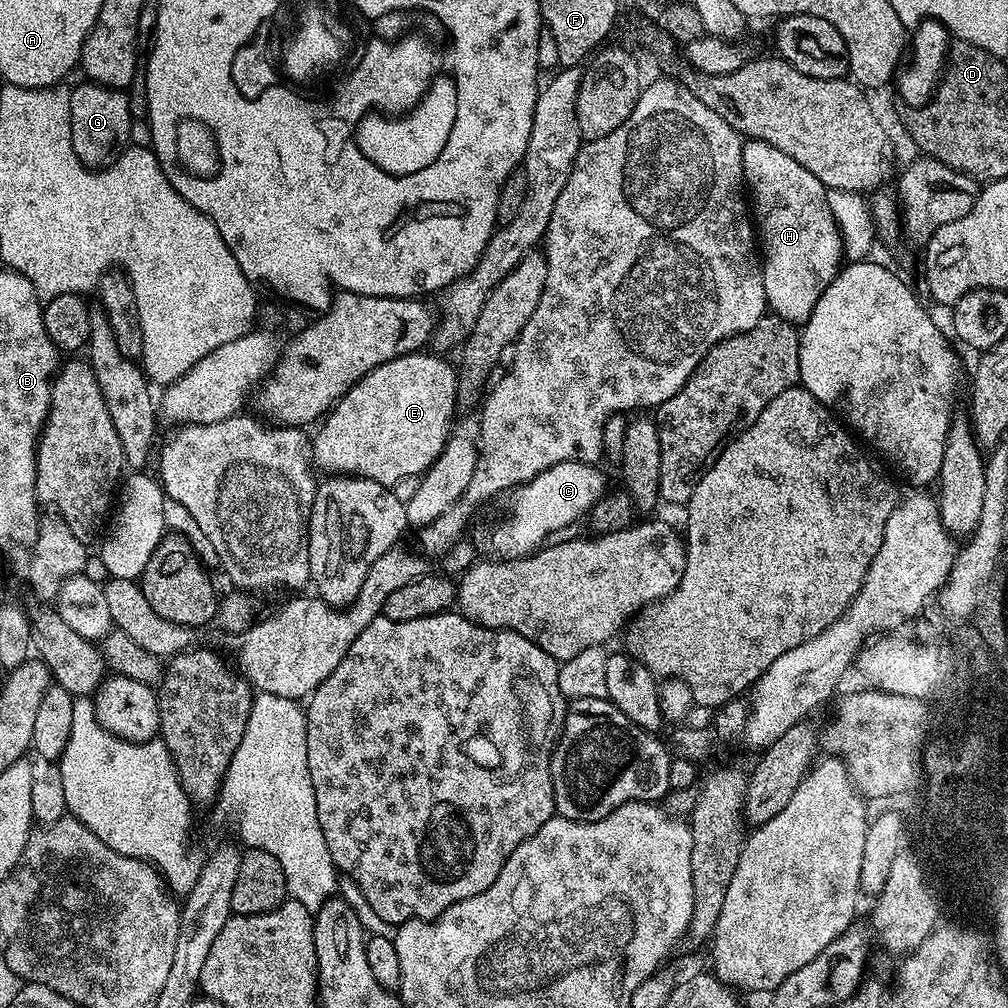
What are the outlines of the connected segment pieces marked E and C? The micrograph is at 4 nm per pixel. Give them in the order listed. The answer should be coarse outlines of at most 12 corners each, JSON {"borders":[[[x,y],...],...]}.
{"borders":[[[457,369],[370,370],[310,440],[324,474],[396,486],[442,454]],[[567,460],[511,489],[492,532],[500,558],[529,555],[606,494]]]}

